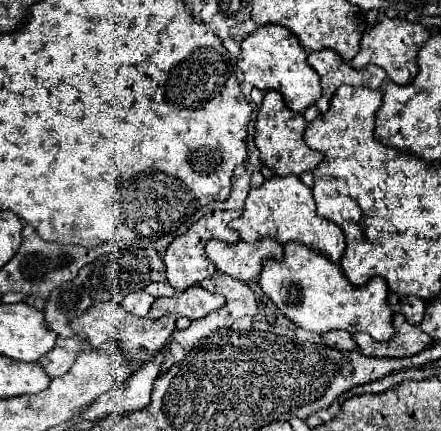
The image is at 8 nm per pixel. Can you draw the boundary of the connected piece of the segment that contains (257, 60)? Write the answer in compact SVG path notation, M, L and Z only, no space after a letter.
M262 25L248 39L242 41L242 53L238 67L244 75L244 81L254 85L260 91L280 91L288 107L296 113L304 113L306 107L316 103L322 93L318 73L308 65L306 51L292 31L282 25Z

